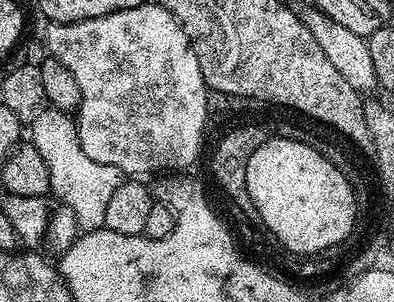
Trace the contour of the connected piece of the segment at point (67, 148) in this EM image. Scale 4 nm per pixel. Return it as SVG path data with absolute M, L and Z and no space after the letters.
M50 108L44 110L40 116L35 116L35 120L28 123L27 134L28 137L29 134L33 137L30 138L31 144L37 149L39 156L43 156L43 164L47 164L52 197L58 198L60 202L67 204L67 208L71 208L71 212L75 212L77 225L82 231L102 229L107 220L107 203L111 201L111 196L115 196L123 181L121 170L111 168L111 164L98 164L95 160L91 160L91 156L83 152L83 144L79 144L76 121L61 110Z

